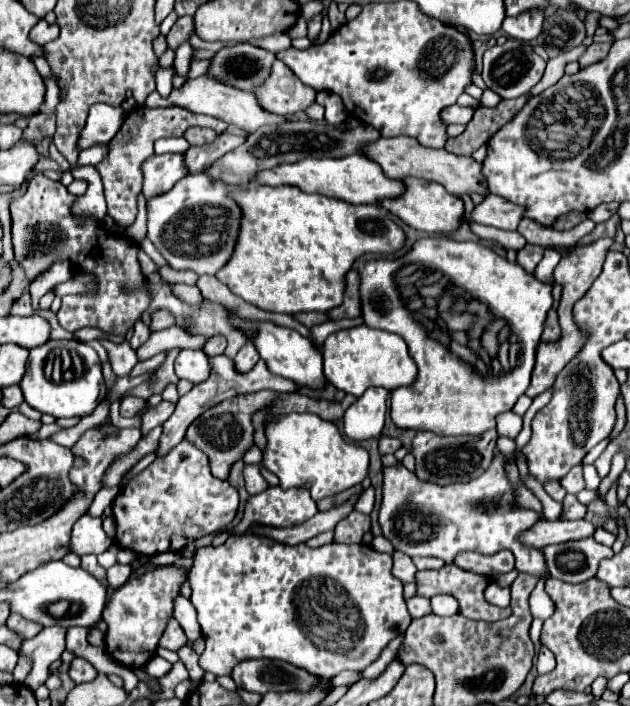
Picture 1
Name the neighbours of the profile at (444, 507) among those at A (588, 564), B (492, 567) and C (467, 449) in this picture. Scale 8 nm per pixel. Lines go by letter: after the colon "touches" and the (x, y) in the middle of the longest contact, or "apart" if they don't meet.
A: touches (545, 562)
B: touches (488, 555)
C: touches (455, 482)

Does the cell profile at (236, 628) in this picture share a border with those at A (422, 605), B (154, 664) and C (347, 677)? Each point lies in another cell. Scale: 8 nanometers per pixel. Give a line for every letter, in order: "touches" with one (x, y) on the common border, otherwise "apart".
A: touches (407, 609)
B: apart
C: touches (347, 669)

